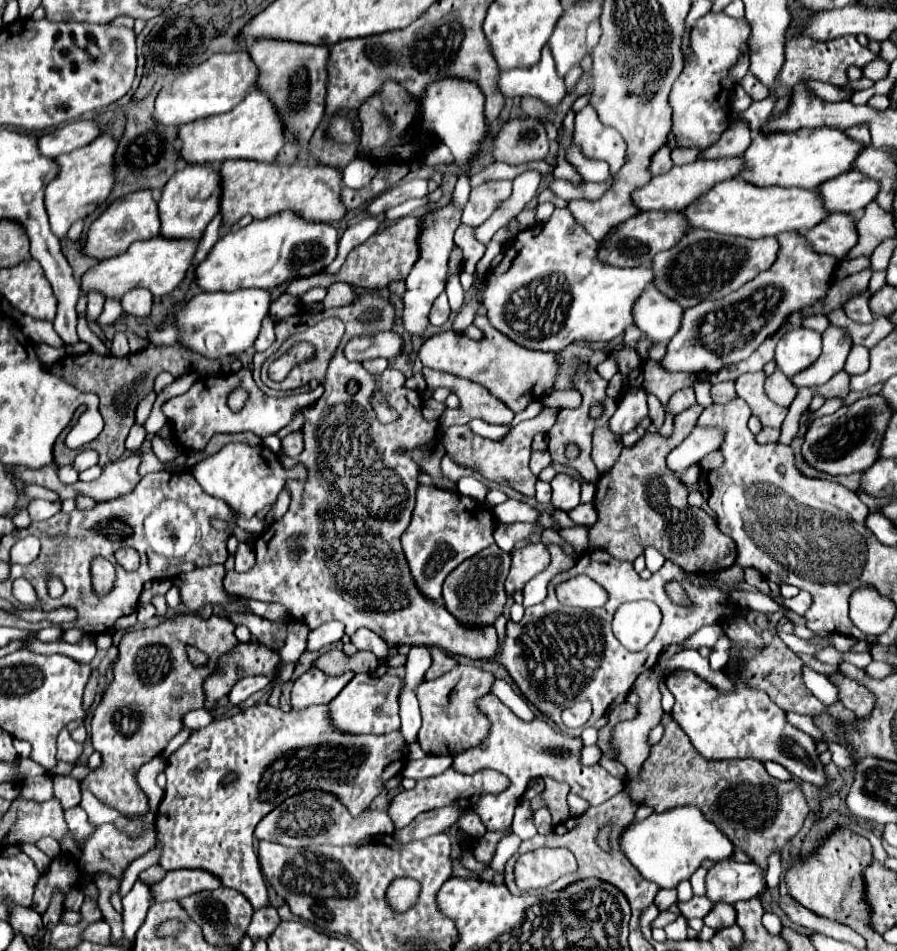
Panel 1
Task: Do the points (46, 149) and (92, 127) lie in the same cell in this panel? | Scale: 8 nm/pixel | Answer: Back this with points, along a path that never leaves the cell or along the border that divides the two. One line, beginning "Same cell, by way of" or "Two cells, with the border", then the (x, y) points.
Same cell, by way of (69, 130)

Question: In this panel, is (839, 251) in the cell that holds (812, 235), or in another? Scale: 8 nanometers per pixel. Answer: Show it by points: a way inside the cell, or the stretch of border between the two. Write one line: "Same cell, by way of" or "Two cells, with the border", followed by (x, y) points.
Same cell, by way of (827, 231), (833, 240)

